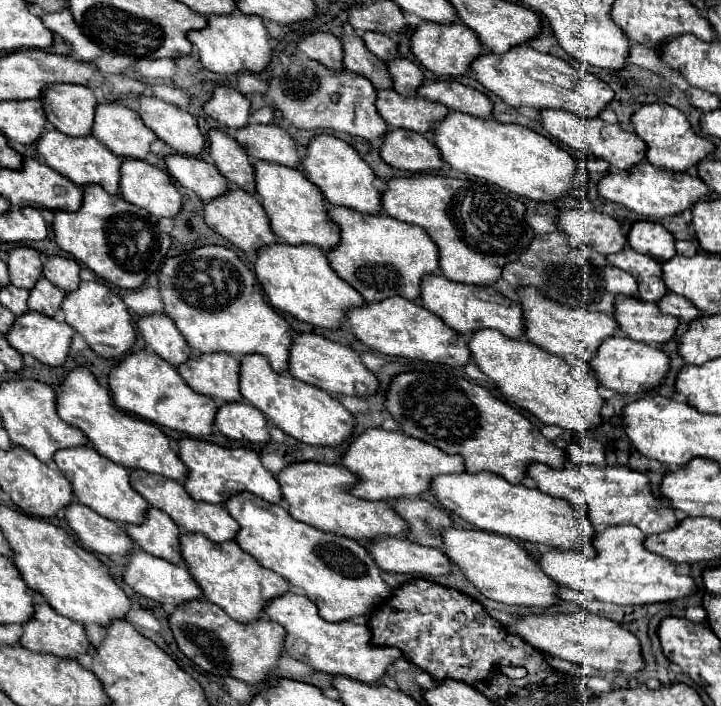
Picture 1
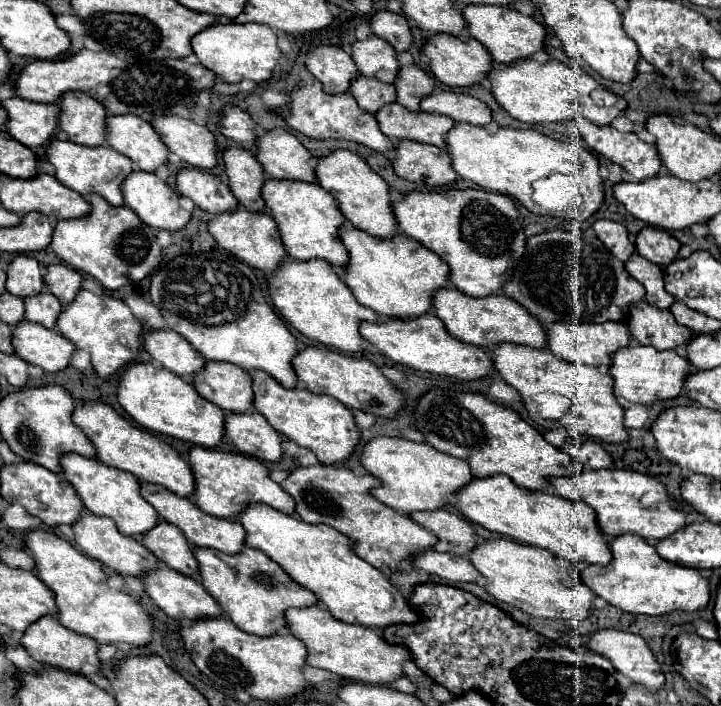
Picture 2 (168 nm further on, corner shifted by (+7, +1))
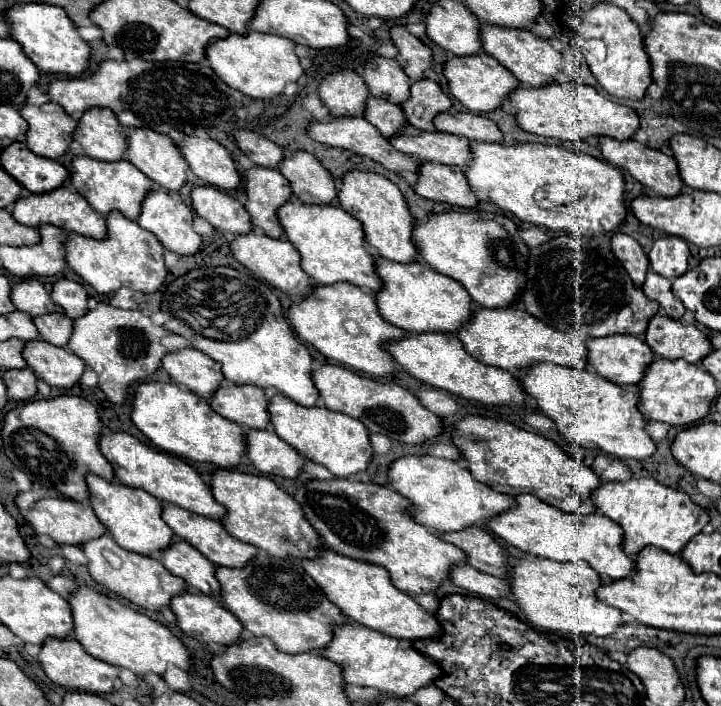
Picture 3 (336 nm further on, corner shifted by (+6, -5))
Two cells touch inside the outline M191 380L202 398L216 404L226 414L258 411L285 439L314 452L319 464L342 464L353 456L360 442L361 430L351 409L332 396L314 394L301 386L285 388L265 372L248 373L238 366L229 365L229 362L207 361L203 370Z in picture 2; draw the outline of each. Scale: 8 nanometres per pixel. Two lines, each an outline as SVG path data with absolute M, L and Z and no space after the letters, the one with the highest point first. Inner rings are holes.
M207 361L203 370L191 378L202 398L225 410L226 414L251 413L254 410L251 373L229 362Z
M260 370L252 371L251 376L254 410L262 414L270 426L285 439L314 452L319 464L342 464L344 460L353 456L361 439L361 430L350 408L332 396L314 394L301 386L285 388L272 376Z

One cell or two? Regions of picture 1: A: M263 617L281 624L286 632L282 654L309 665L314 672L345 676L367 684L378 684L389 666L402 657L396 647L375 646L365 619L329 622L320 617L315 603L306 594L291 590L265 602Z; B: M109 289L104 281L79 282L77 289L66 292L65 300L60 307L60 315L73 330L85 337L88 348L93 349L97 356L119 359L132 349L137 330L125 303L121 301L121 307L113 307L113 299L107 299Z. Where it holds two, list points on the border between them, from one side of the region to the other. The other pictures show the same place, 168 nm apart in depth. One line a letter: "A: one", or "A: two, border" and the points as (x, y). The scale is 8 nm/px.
A: one
B: one

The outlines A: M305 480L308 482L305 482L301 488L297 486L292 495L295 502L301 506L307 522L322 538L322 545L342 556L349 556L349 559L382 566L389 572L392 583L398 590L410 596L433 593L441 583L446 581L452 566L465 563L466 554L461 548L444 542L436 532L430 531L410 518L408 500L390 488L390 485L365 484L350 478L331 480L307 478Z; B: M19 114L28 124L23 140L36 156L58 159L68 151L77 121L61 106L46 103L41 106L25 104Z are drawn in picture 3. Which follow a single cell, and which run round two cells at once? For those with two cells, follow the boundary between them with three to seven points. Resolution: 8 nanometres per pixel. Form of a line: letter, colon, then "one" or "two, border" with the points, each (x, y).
A: one
B: one

